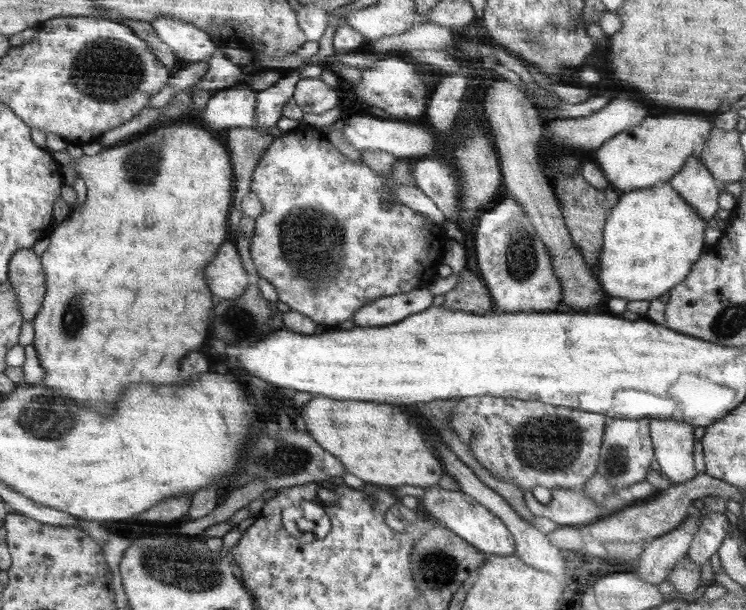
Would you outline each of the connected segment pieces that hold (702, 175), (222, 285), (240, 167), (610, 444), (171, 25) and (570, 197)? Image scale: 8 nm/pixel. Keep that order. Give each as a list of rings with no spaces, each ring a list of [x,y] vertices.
[[[696,154],[690,157],[670,183],[706,221],[715,221],[719,208],[721,187],[709,168]]]
[[[223,242],[224,250],[208,266],[208,282],[212,282],[212,294],[220,299],[240,298],[249,287],[250,280],[244,270],[236,244]]]
[[[234,127],[226,131],[228,151],[235,163],[235,204],[240,211],[242,198],[250,194],[255,166],[274,140],[274,136],[253,128]]]
[[[609,418],[602,439],[601,457],[596,473],[608,478],[613,484],[613,492],[625,494],[625,486],[647,480],[647,474],[655,466],[655,447],[651,439],[649,419]]]
[[[156,17],[152,28],[184,64],[206,61],[219,44],[204,29],[174,17]]]
[[[567,174],[558,177],[553,182],[553,187],[557,198],[562,206],[563,218],[570,229],[571,237],[575,246],[582,251],[592,271],[596,269],[594,264],[598,262],[598,256],[603,250],[603,228],[607,218],[611,215],[612,208],[616,206],[621,193],[611,185],[604,190],[598,190],[586,182],[581,174]]]

